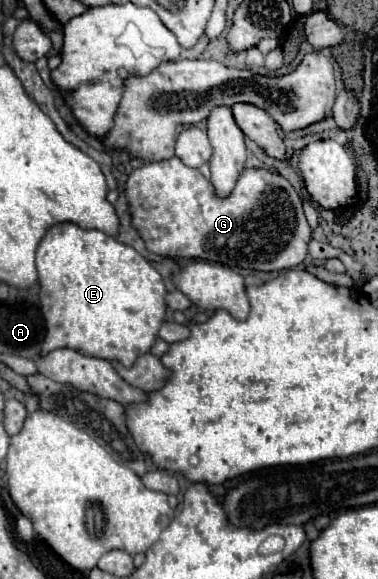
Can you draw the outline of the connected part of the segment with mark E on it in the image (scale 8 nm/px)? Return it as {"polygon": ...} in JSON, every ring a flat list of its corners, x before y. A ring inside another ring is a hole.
{"polygon":[[56,224,42,238,36,252,36,268,40,278,42,314,46,320,46,338,42,354,56,348,70,348,84,356,116,360,126,368,150,352,158,340,158,330,166,318,166,286,158,270,140,256,132,246,126,246,100,230,82,230,76,224]]}

